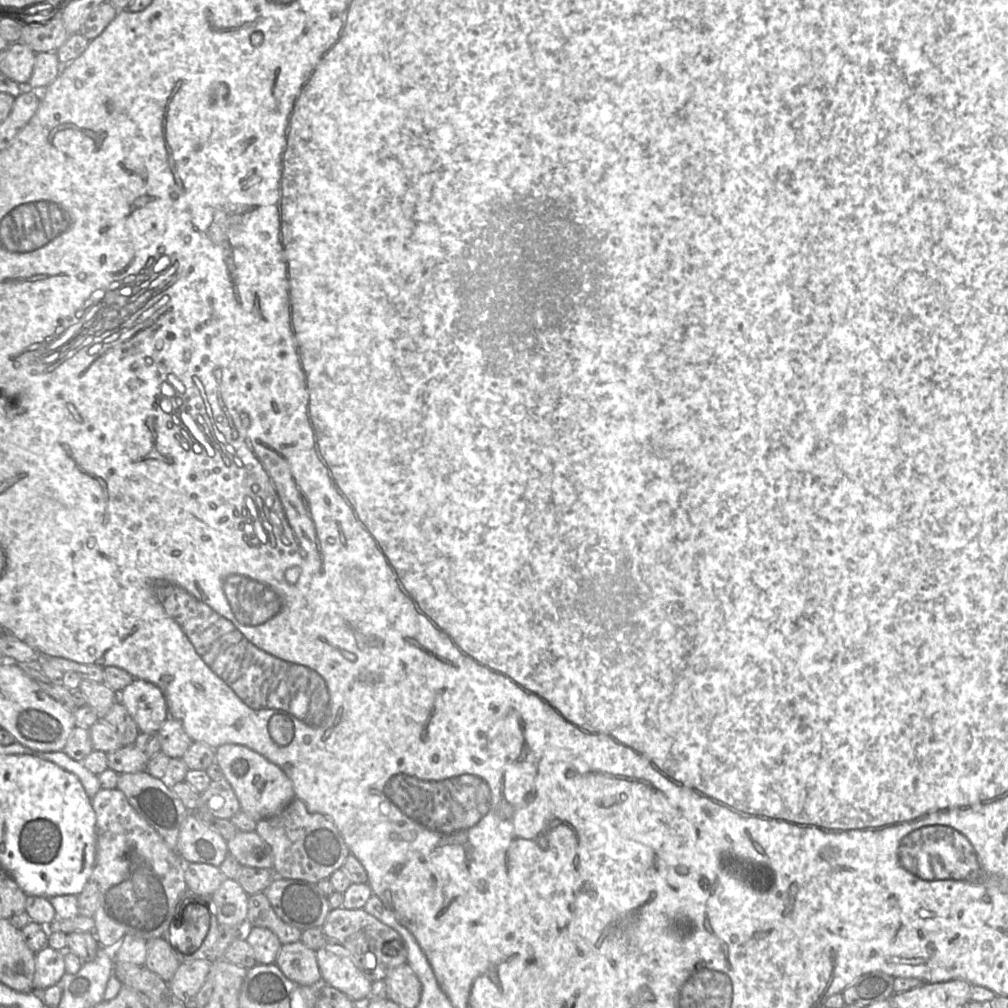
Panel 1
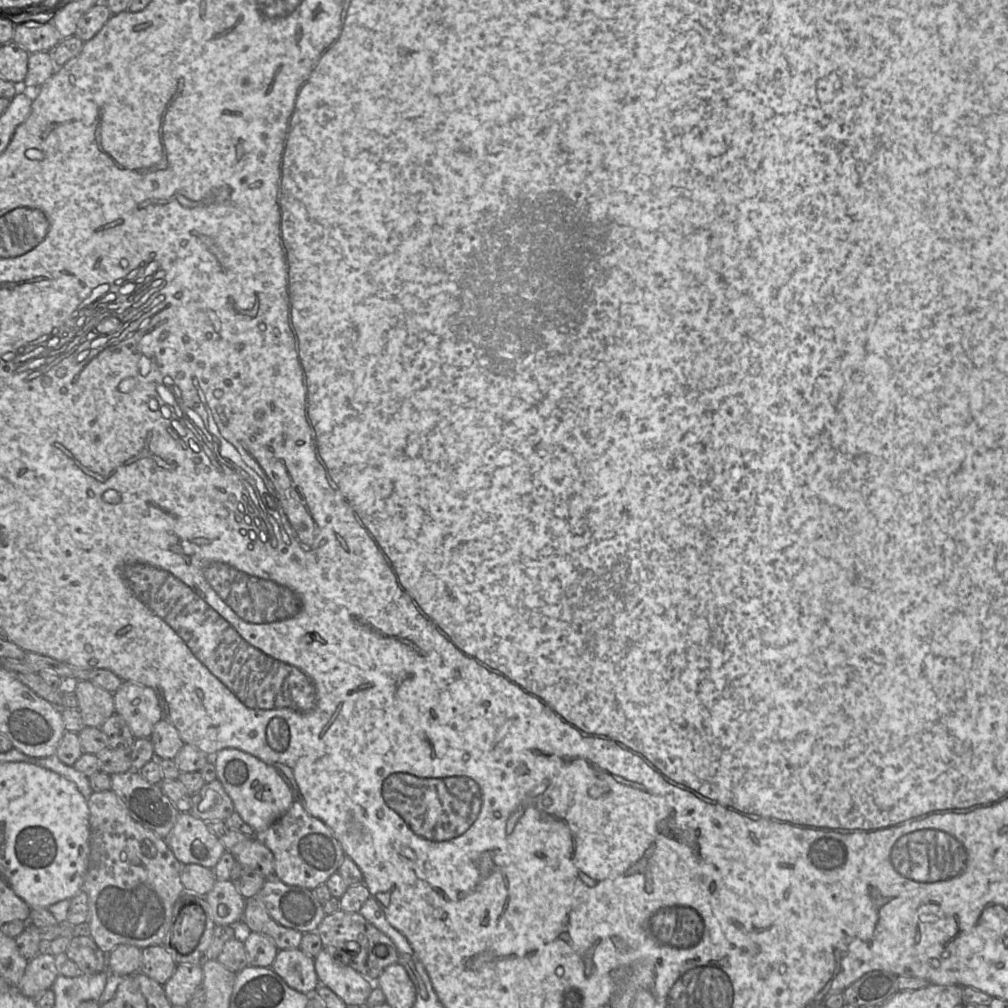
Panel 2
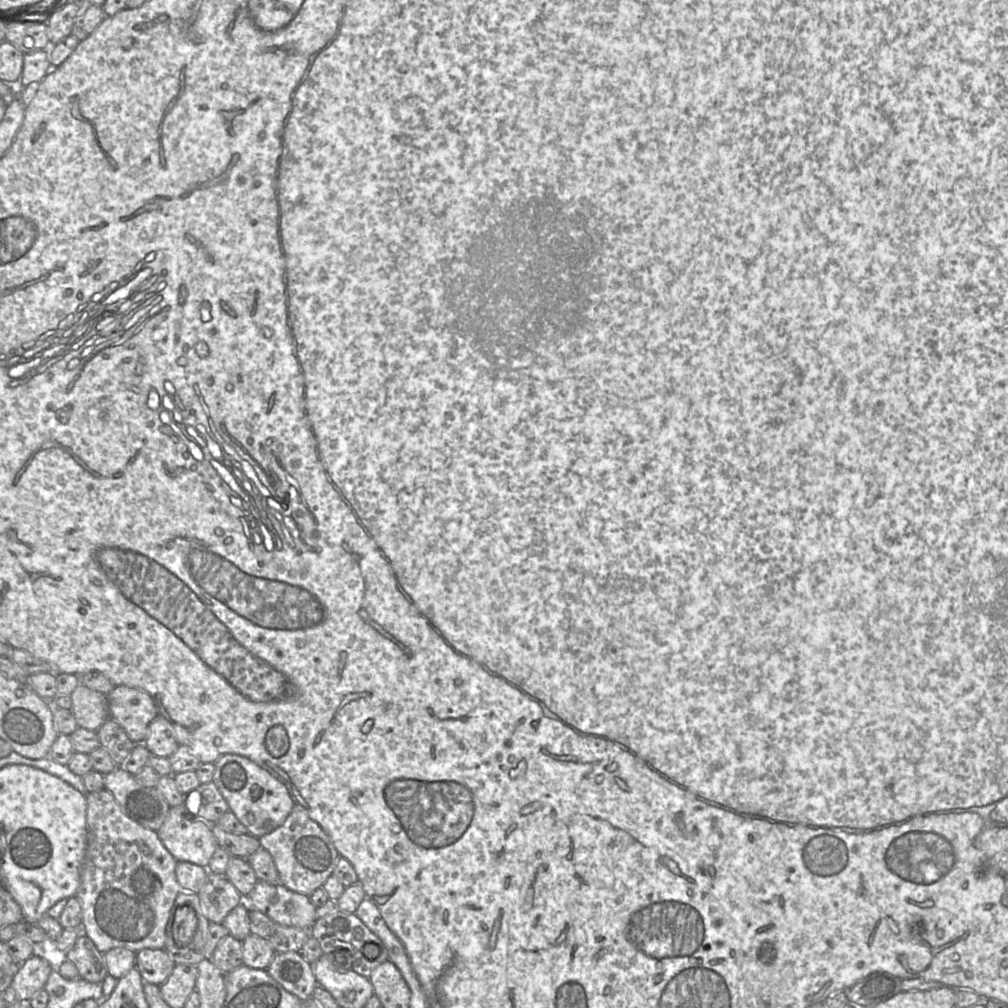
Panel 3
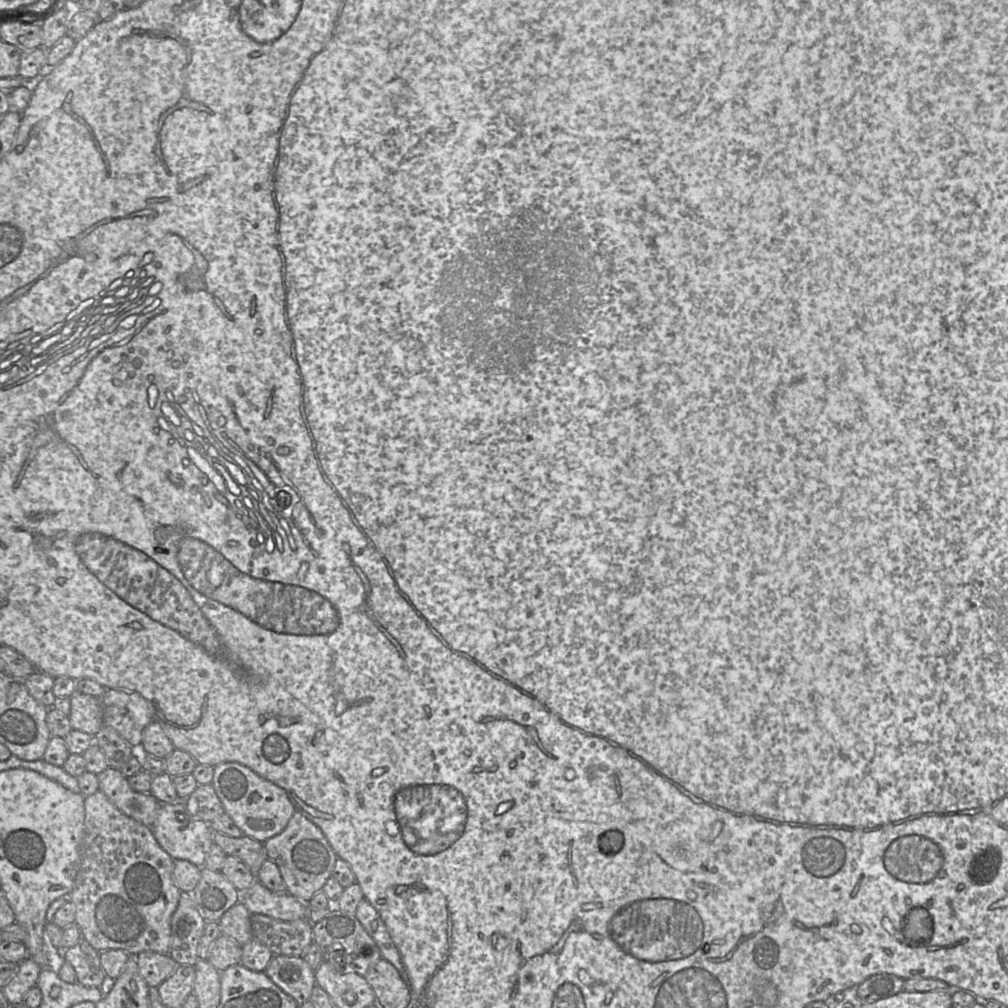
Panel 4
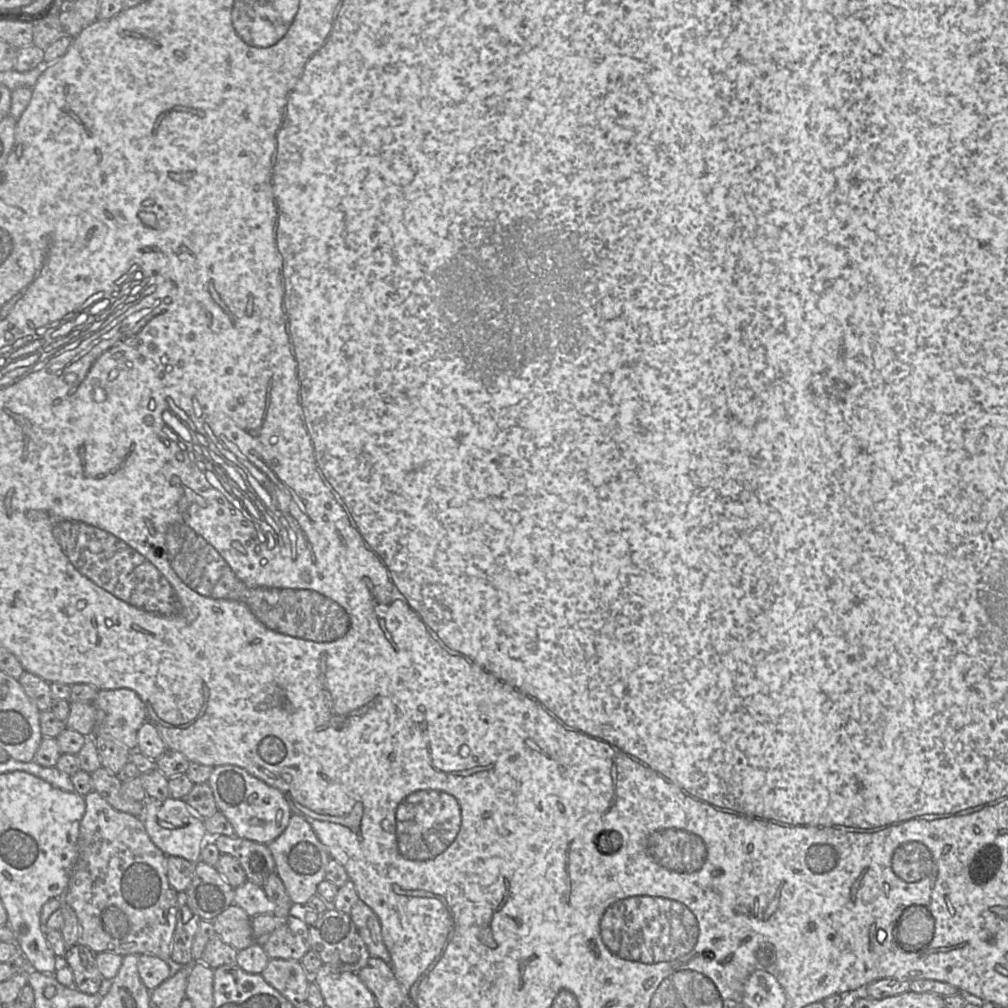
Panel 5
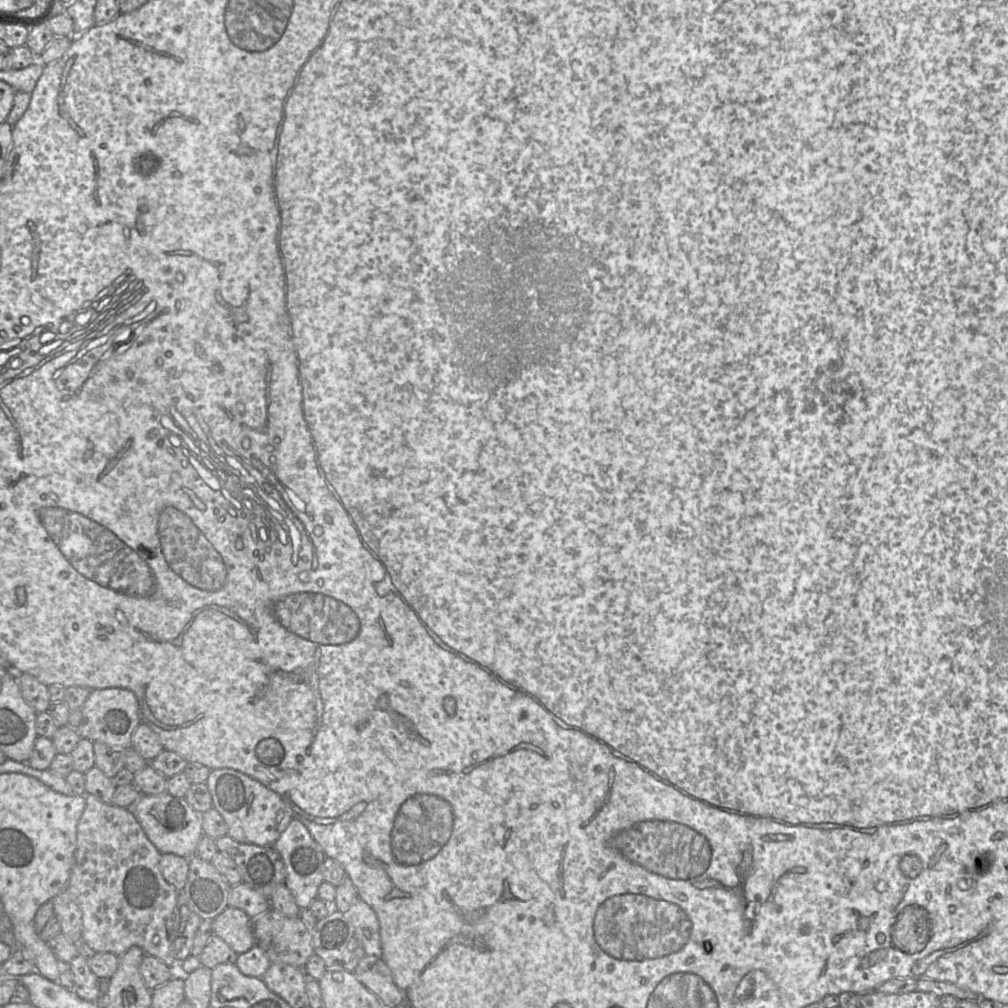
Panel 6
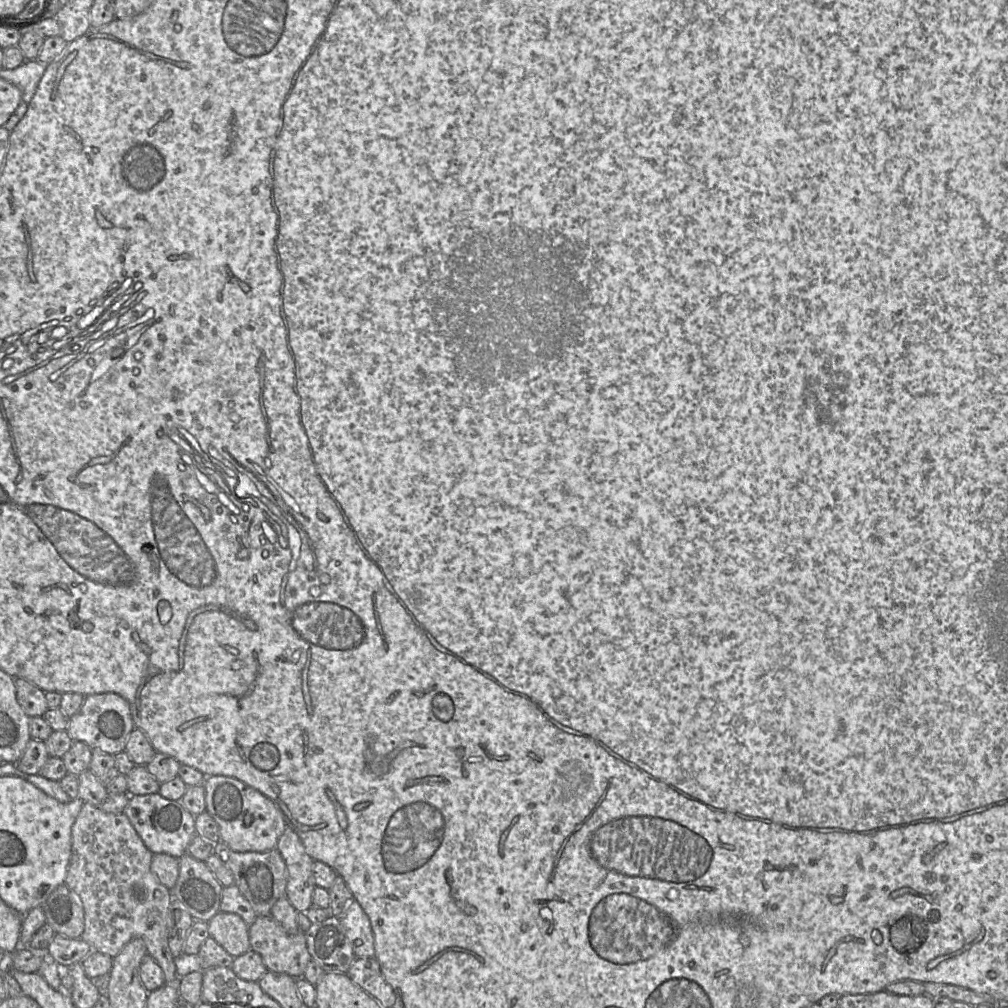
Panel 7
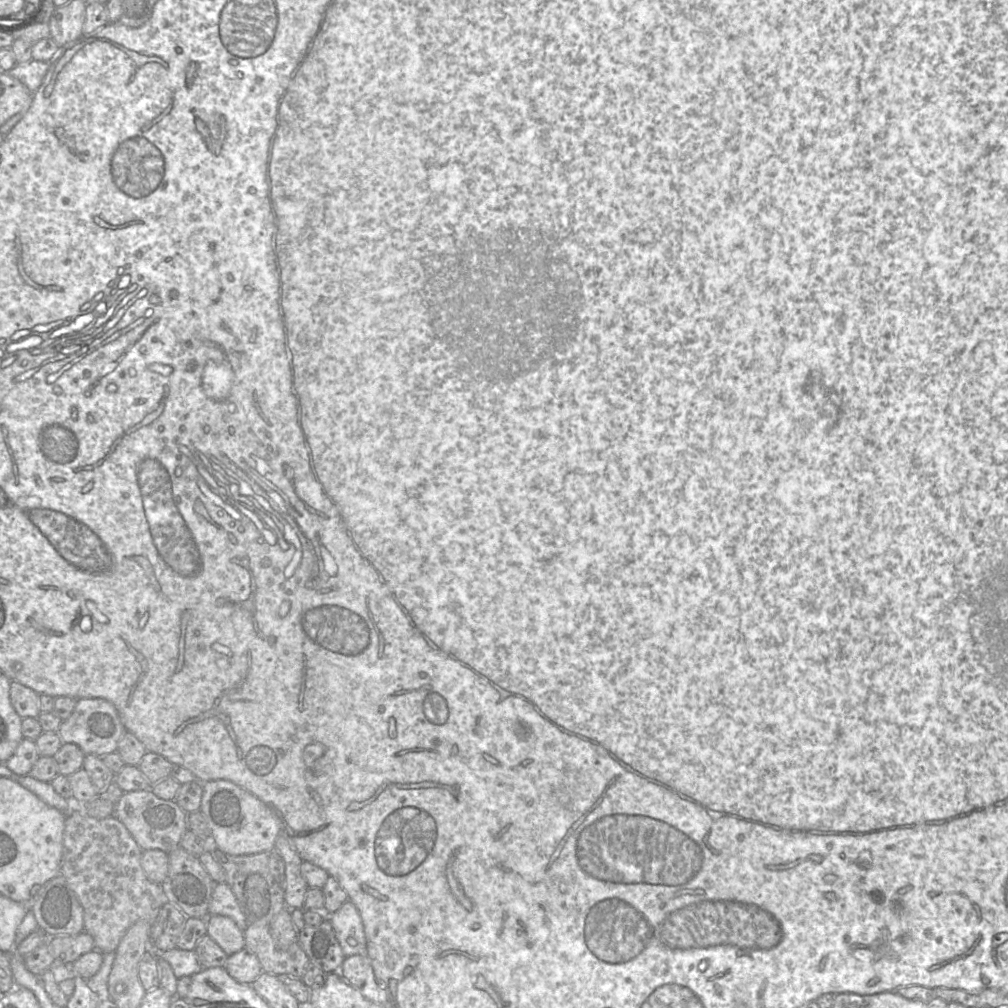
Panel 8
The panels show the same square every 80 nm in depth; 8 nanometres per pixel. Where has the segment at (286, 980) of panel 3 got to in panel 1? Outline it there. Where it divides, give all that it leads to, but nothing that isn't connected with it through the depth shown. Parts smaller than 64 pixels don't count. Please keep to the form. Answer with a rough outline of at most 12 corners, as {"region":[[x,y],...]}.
{"region":[[282,945],[275,964],[290,980],[320,986],[316,951]]}

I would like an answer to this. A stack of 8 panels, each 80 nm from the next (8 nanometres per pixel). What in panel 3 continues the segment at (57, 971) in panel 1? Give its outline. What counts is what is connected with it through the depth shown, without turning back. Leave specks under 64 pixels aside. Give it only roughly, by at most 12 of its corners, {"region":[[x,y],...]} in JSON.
{"region":[[32,955],[18,966],[8,996],[29,1001],[52,968]]}

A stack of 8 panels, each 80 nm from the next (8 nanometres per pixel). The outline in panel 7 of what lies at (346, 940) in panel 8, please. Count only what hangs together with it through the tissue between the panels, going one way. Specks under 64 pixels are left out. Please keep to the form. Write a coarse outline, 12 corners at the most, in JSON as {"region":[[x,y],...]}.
{"region":[[353,898],[338,917],[356,958],[375,956],[370,920]]}

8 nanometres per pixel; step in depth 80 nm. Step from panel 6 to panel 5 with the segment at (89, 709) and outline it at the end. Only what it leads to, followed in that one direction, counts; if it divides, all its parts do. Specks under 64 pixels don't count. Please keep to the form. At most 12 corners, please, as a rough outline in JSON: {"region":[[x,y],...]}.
{"region":[[131,689],[99,690],[94,735],[137,750],[146,707]]}

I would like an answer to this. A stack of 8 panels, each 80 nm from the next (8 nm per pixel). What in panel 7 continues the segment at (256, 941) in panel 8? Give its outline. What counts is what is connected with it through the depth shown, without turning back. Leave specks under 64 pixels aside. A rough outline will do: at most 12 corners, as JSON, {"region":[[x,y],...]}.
{"region":[[271,915],[249,925],[251,950],[269,971],[303,977],[312,959],[304,932]]}

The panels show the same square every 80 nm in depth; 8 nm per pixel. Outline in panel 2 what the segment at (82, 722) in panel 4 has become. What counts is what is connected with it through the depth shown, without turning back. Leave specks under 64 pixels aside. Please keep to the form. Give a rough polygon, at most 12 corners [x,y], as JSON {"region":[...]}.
{"region":[[89,680],[74,691],[86,727],[115,713],[114,695]]}

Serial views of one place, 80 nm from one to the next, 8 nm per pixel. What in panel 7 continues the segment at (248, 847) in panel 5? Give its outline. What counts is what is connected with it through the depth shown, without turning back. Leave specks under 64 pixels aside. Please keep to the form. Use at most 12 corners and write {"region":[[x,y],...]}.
{"region":[[277,849],[213,853],[232,871],[257,917],[286,897],[287,868]]}

